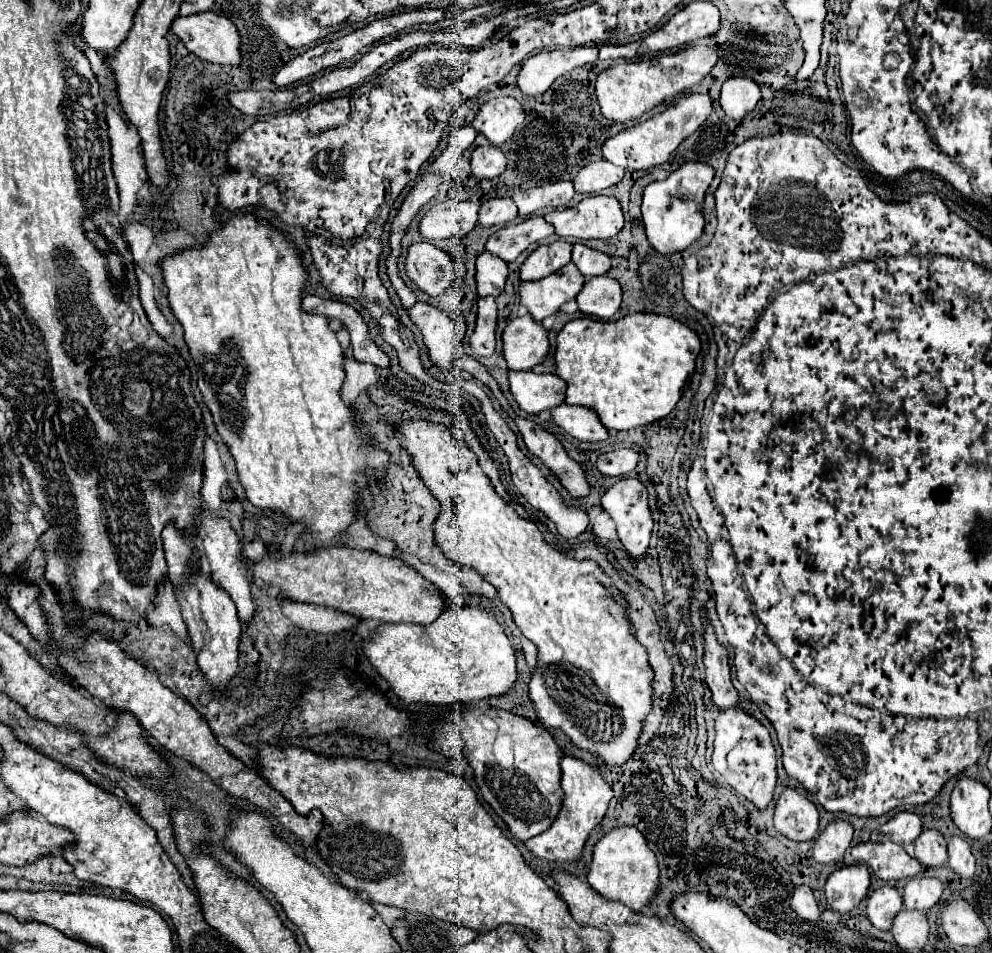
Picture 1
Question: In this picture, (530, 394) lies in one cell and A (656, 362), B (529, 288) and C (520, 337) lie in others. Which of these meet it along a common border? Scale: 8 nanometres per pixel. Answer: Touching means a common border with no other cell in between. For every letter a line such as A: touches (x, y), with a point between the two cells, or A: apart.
A: touches (565, 382)
B: apart
C: touches (519, 370)

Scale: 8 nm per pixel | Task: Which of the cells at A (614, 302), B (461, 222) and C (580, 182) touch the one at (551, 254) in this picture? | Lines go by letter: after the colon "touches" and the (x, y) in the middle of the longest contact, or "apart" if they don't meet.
A: apart
B: apart
C: apart

